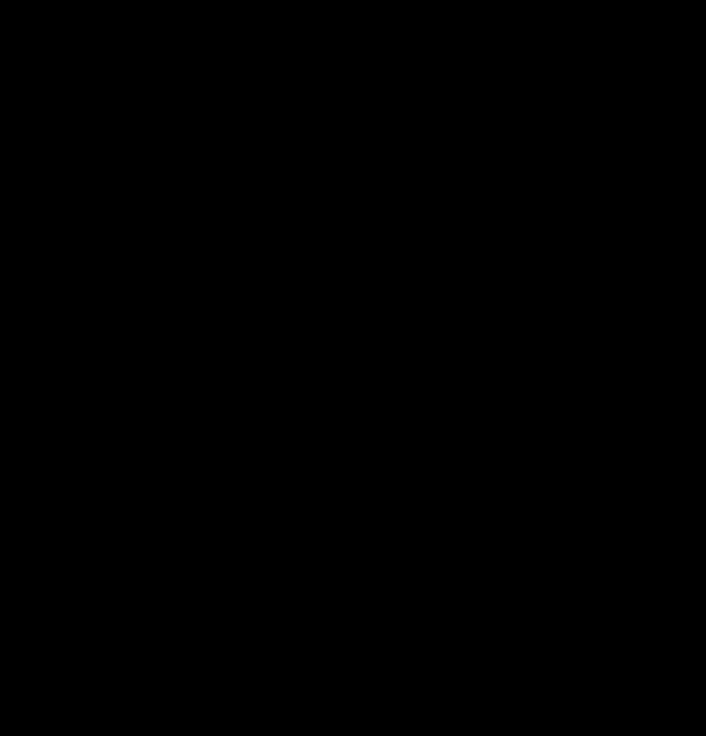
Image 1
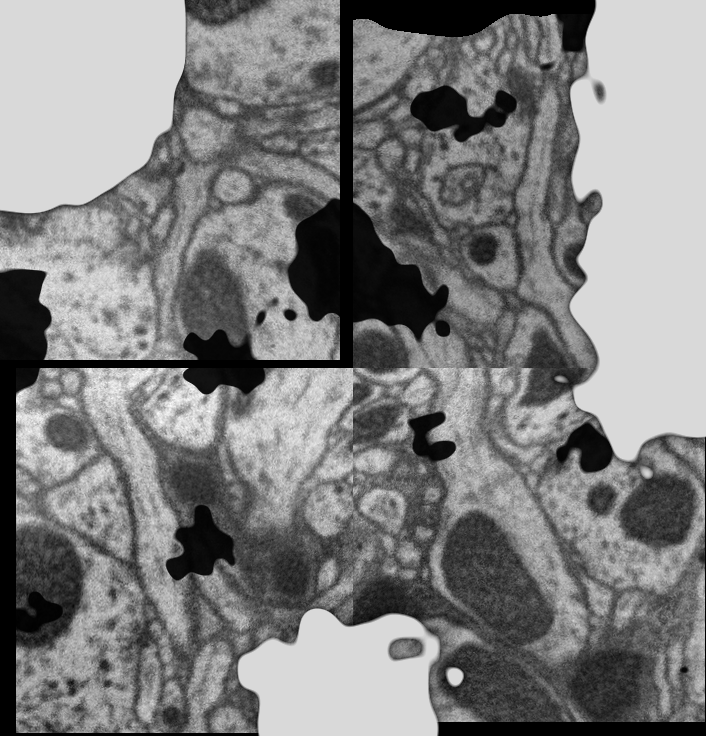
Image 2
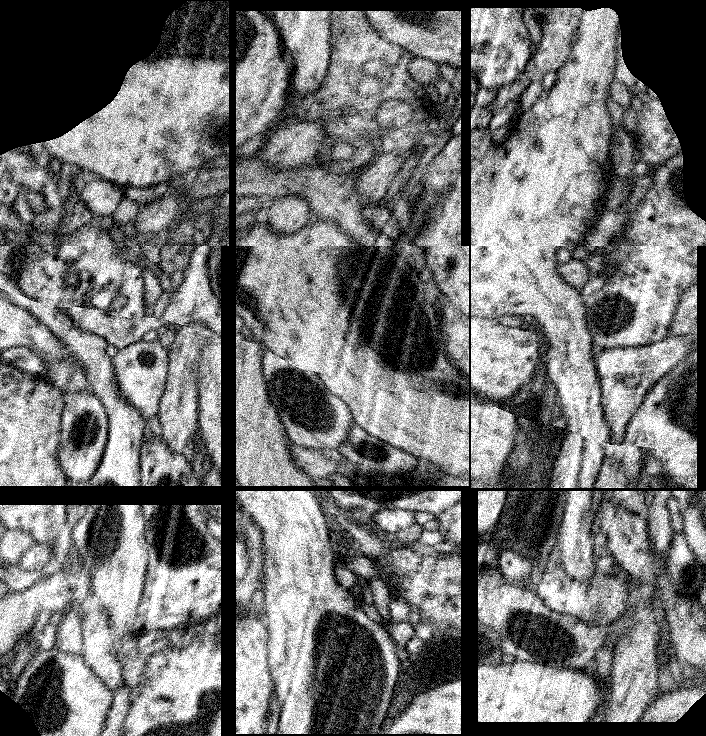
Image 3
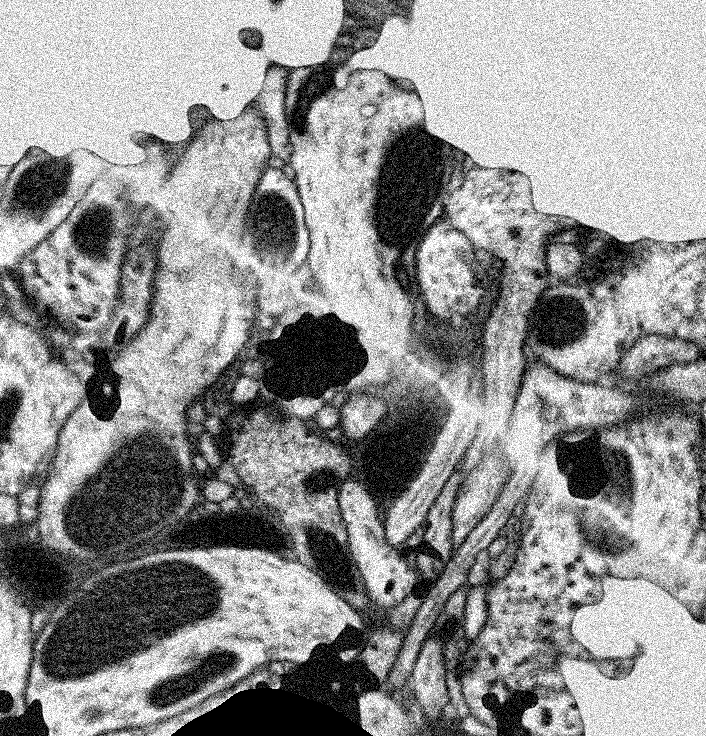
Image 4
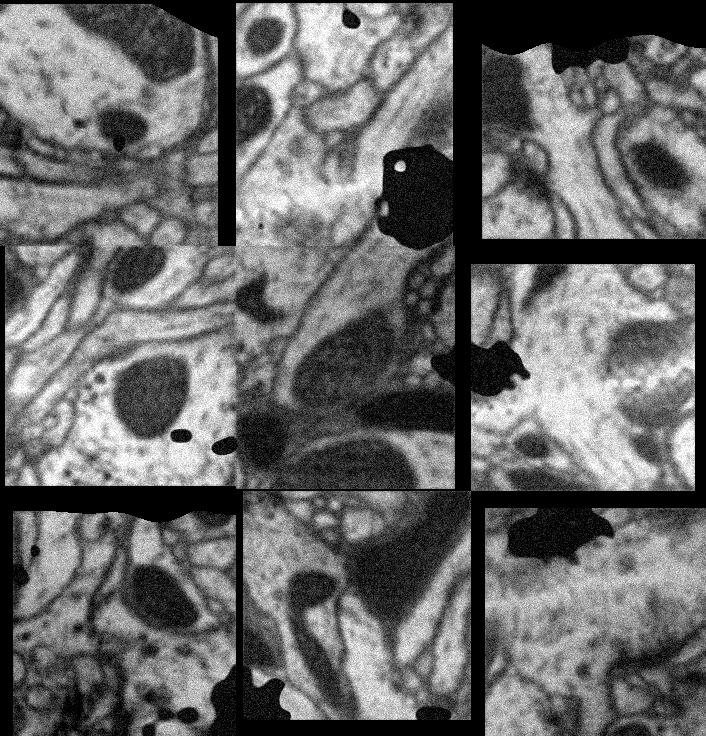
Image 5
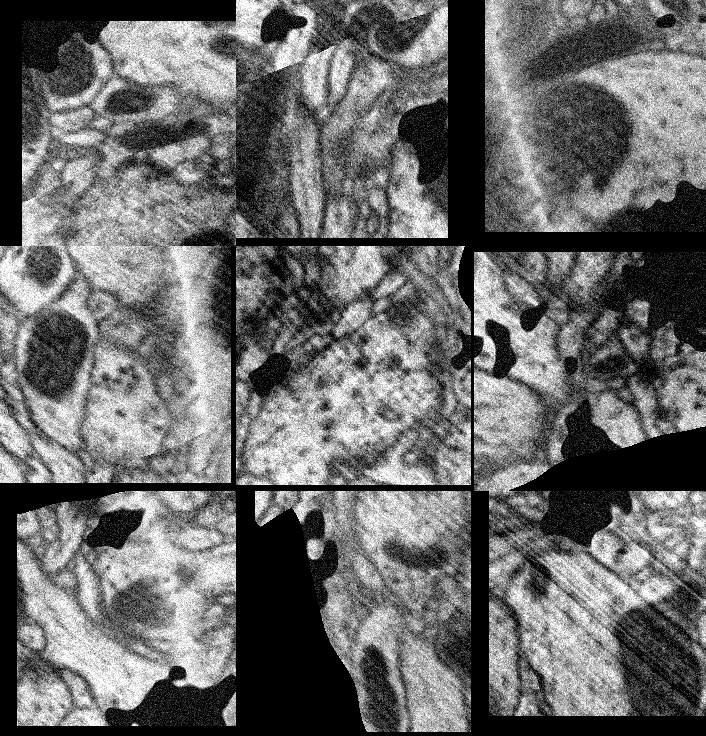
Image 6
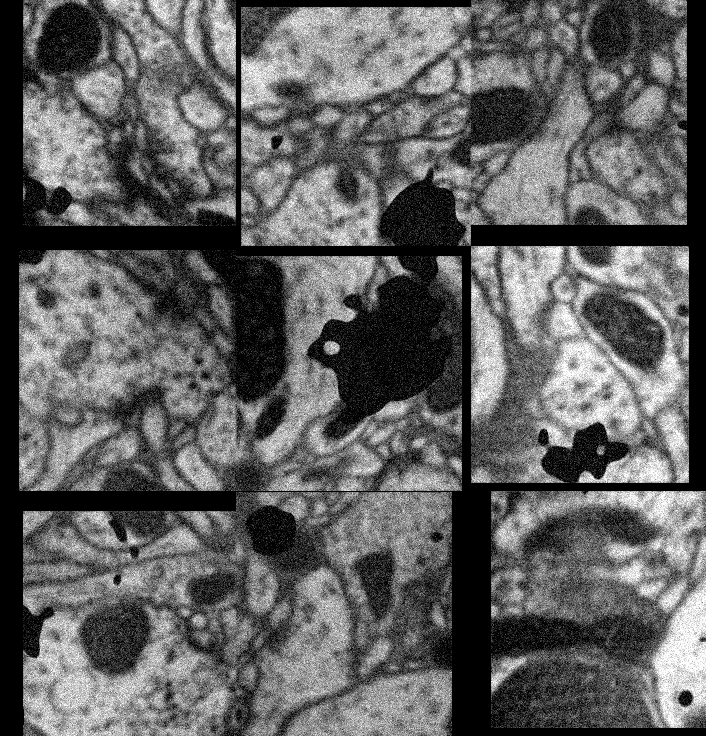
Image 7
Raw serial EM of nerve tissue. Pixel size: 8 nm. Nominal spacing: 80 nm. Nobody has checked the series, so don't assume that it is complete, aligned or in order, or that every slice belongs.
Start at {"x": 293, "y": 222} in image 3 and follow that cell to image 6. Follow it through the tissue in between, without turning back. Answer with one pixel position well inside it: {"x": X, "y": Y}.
{"x": 634, "y": 557}

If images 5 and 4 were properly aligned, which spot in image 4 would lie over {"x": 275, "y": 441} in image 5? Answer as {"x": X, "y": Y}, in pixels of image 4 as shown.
{"x": 63, "y": 568}

